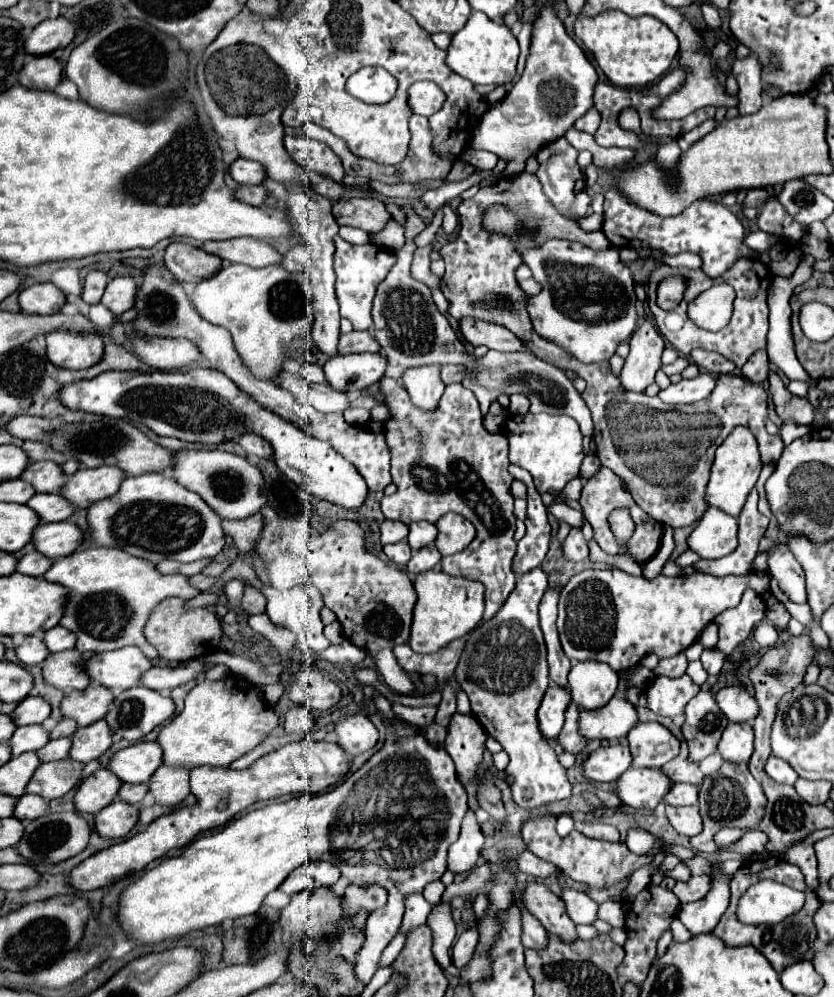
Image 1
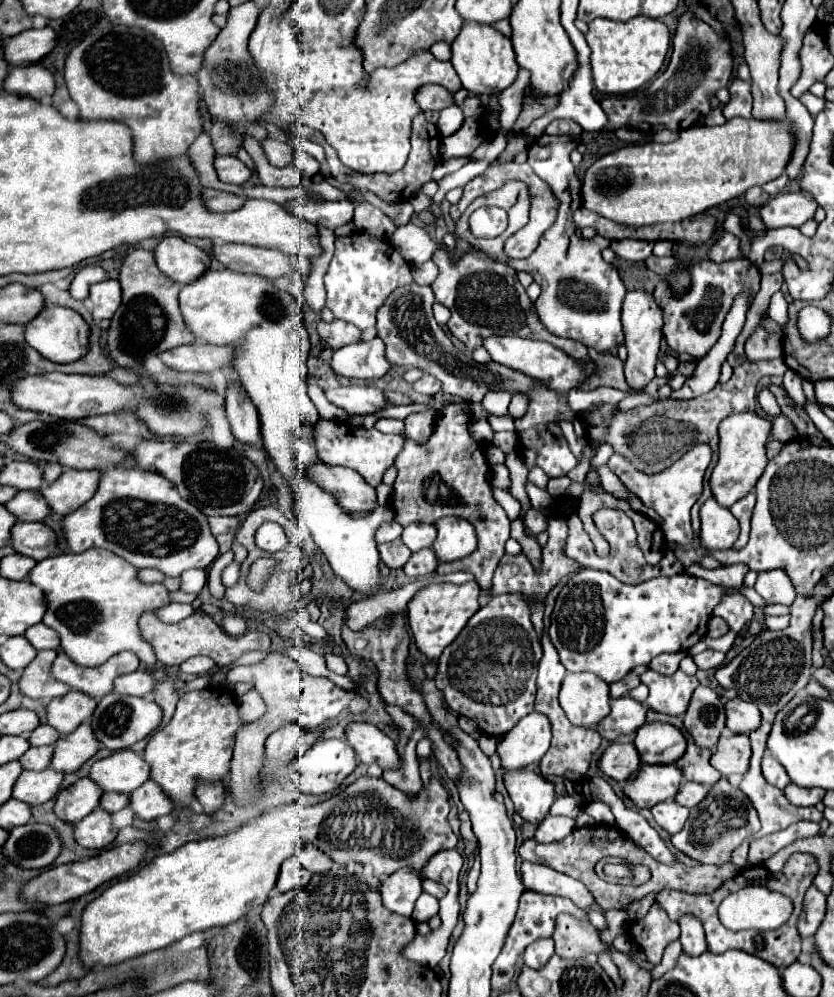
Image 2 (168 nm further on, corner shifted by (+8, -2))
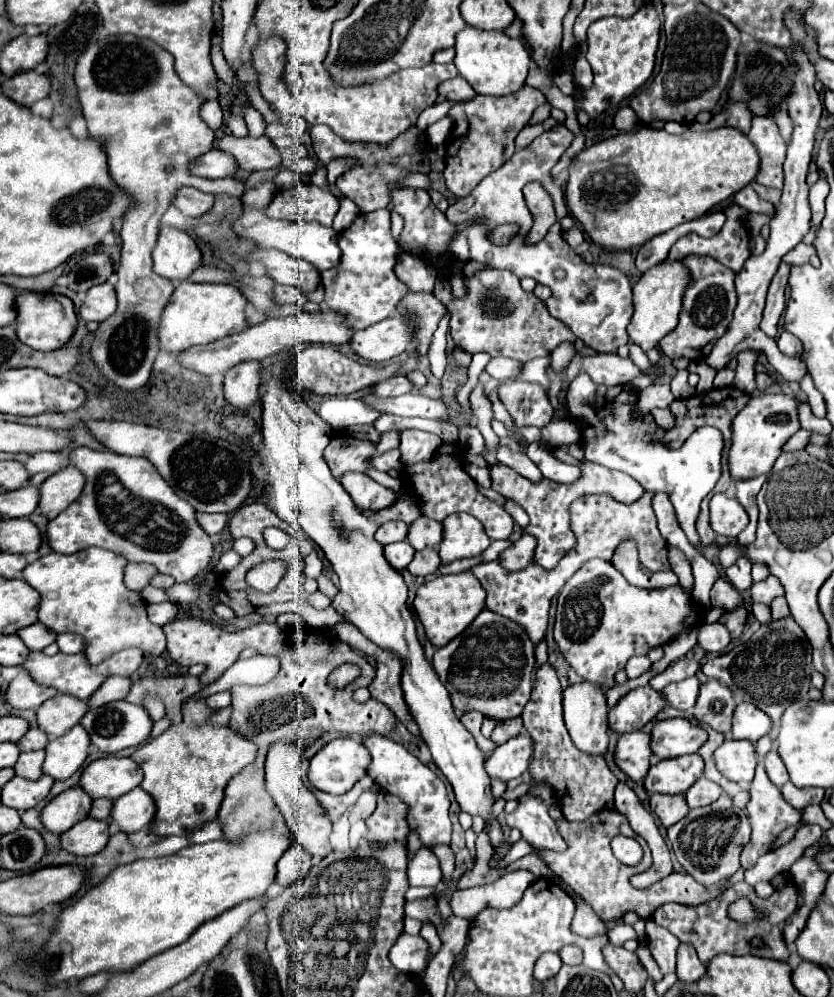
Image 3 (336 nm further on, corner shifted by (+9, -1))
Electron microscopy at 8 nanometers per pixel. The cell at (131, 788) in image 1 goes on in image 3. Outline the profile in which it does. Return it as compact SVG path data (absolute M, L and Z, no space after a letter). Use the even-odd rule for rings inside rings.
M104 797L102 799L94 799L92 809L90 809L90 817L106 821L106 819L110 819L110 813L112 813L112 801L110 799L104 799Z

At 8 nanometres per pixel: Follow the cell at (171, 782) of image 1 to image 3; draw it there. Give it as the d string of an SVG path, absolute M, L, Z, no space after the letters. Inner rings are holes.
M136 787L128 795L122 795L114 801L112 819L120 825L120 831L132 833L148 827L154 819L154 811L154 799L142 787Z

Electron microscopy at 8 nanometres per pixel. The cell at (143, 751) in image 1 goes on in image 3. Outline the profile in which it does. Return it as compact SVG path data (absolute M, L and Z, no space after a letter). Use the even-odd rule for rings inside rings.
M102 757L92 761L80 777L80 787L88 791L92 799L108 797L116 801L142 781L142 771L130 757Z

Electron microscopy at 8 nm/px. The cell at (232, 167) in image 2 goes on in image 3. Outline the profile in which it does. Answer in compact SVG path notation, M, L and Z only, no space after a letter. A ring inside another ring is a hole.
M212 149L212 151L200 155L190 165L192 165L190 171L194 175L200 175L206 179L236 177L236 173L238 173L236 159L232 159L232 155L228 155L226 151L220 151L220 149Z

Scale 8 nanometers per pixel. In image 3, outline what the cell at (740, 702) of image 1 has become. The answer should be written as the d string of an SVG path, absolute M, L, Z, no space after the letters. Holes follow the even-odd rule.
M740 703L732 719L732 737L756 743L762 735L770 733L772 723L764 711L752 703Z

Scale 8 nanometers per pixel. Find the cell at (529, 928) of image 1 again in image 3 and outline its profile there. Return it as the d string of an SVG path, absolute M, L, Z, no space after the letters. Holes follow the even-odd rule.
M544 953L544 955L540 955L540 959L534 965L534 977L538 981L544 981L544 979L556 975L560 967L562 967L562 961L556 953Z

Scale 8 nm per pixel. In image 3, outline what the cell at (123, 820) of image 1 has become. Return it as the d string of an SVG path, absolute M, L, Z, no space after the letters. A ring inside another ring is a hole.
M86 817L84 821L76 823L72 829L60 835L62 849L74 855L94 855L104 849L104 843L108 843L108 839L108 823L92 817Z

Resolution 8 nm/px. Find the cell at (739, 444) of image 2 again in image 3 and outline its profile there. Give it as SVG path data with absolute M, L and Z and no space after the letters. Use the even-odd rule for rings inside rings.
M752 395L748 405L732 421L732 445L728 449L728 471L732 479L752 479L772 469L782 445L798 431L796 401L788 395Z

